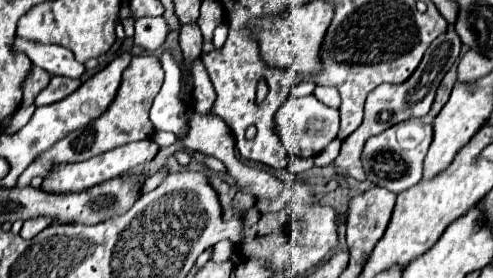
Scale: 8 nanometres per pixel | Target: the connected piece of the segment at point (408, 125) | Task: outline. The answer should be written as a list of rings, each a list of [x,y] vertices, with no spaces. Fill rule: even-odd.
[[[406,120],[396,126],[390,126],[382,134],[376,134],[374,138],[368,138],[362,150],[366,178],[372,184],[384,186],[396,194],[408,190],[410,186],[414,186],[410,182],[410,172],[418,172],[418,178],[422,178],[422,160],[426,156],[430,142],[432,142],[432,126],[424,124],[422,120]]]

